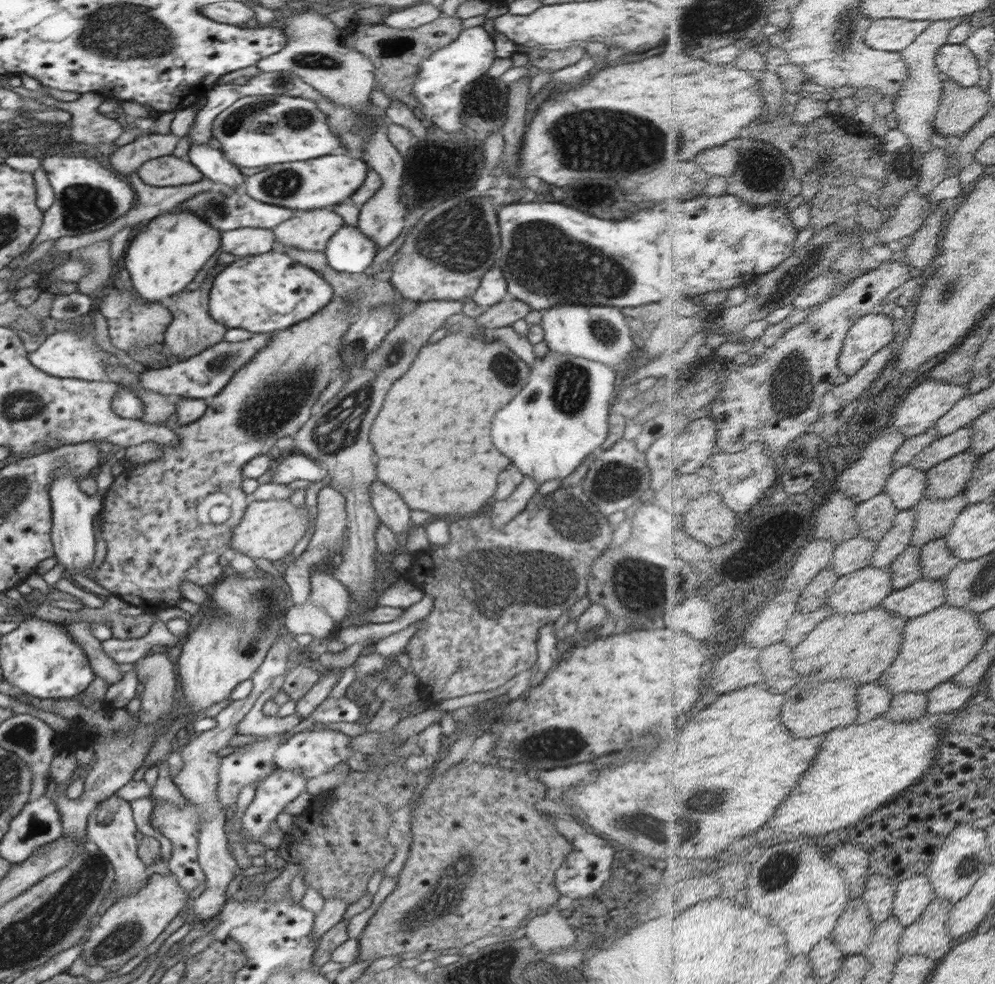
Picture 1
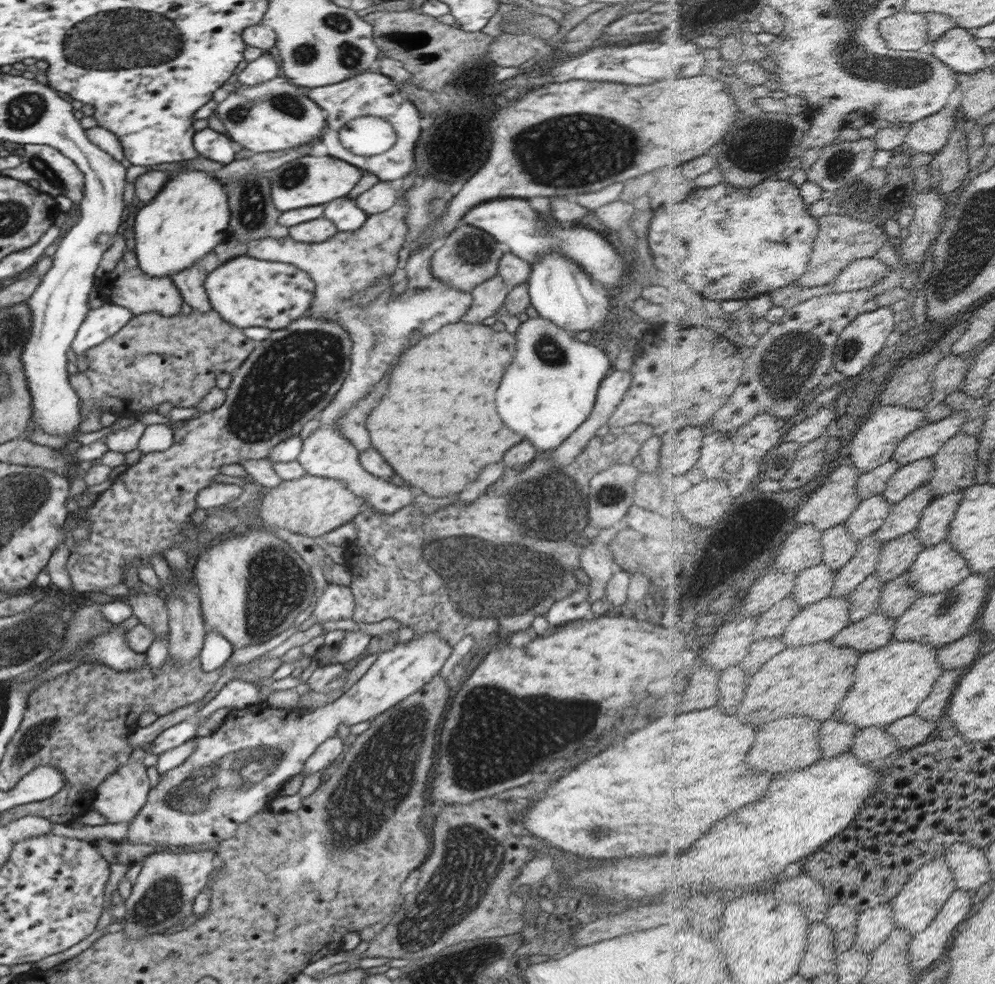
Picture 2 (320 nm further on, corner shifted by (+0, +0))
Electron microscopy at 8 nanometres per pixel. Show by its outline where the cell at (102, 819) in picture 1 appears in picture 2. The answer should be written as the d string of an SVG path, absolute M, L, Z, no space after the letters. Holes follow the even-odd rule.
M129 760L97 786L89 807L96 809L108 824L132 822L145 805L150 792L147 766L142 760Z

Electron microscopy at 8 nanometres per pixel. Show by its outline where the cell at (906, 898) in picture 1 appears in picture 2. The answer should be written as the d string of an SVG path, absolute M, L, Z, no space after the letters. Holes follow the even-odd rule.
M893 901L865 910L857 924L856 945L866 952L876 952L898 926Z

